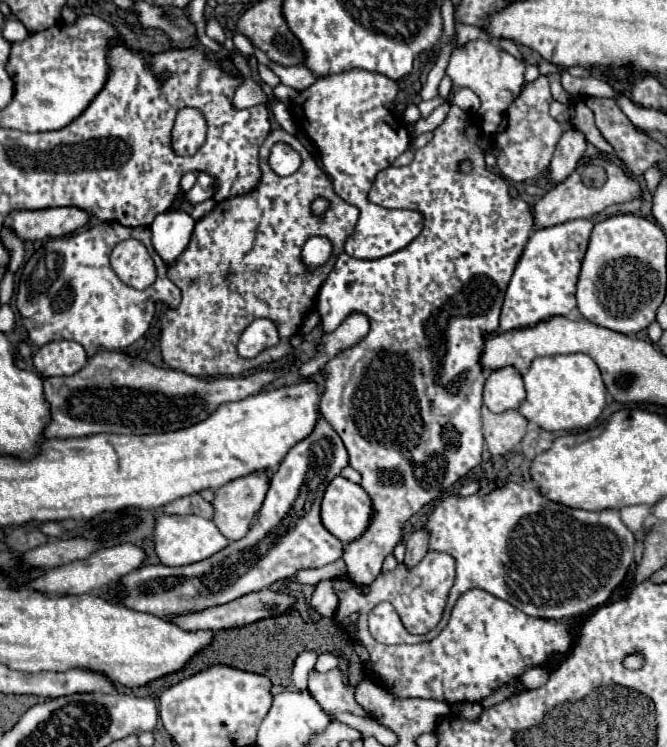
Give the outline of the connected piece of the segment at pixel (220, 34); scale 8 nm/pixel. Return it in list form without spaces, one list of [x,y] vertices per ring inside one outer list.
[[[209,18],[207,24],[205,24],[205,28],[207,28],[207,34],[211,38],[215,38],[217,42],[225,42],[225,32],[223,32],[223,28],[221,28],[221,24],[219,24],[217,18]]]

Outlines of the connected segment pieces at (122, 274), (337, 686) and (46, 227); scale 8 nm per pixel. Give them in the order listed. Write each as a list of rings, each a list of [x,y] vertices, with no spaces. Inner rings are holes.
[[[139,240],[119,242],[111,252],[111,268],[129,286],[145,290],[155,280],[155,264]]]
[[[337,668],[327,674],[317,674],[311,670],[309,692],[329,716],[335,716],[341,712],[351,712],[355,716],[367,716],[367,712],[353,698],[353,686],[349,686],[343,680]]]
[[[47,208],[47,210],[19,210],[5,218],[5,226],[11,228],[23,242],[35,242],[45,238],[63,238],[85,226],[89,214],[79,208]]]

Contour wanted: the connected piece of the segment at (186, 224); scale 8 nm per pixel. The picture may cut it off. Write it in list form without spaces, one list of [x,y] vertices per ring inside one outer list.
[[[183,210],[163,212],[149,228],[153,232],[153,248],[167,266],[173,266],[191,240],[195,220]]]

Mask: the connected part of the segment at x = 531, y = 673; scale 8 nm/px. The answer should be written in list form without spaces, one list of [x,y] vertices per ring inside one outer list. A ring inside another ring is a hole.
[[[531,668],[521,676],[521,684],[527,690],[535,690],[535,688],[543,686],[549,680],[549,676],[551,676],[551,672],[547,668]]]

